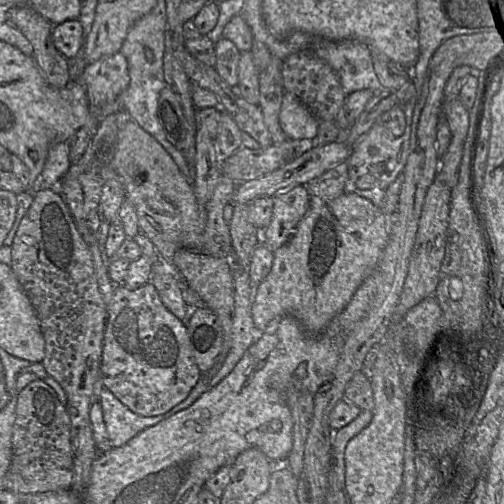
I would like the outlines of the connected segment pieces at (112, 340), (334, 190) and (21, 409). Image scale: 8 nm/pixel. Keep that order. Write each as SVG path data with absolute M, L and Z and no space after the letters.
M152 283L136 290L117 284L108 306L100 379L132 412L152 417L181 403L201 379L185 323L162 303Z
M341 163L306 185L310 196L329 202L342 194L348 178L347 164Z
M42 379L26 385L17 395L12 431L12 461L4 487L15 493L41 493L72 488L74 464L70 418L57 393Z

